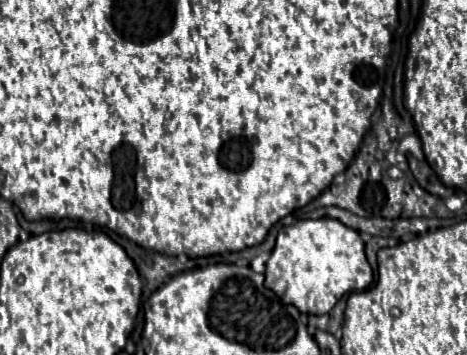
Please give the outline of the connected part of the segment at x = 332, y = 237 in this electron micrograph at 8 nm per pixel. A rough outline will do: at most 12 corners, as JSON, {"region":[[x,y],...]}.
{"region":[[337,219],[283,227],[265,287],[325,315],[373,281]]}

